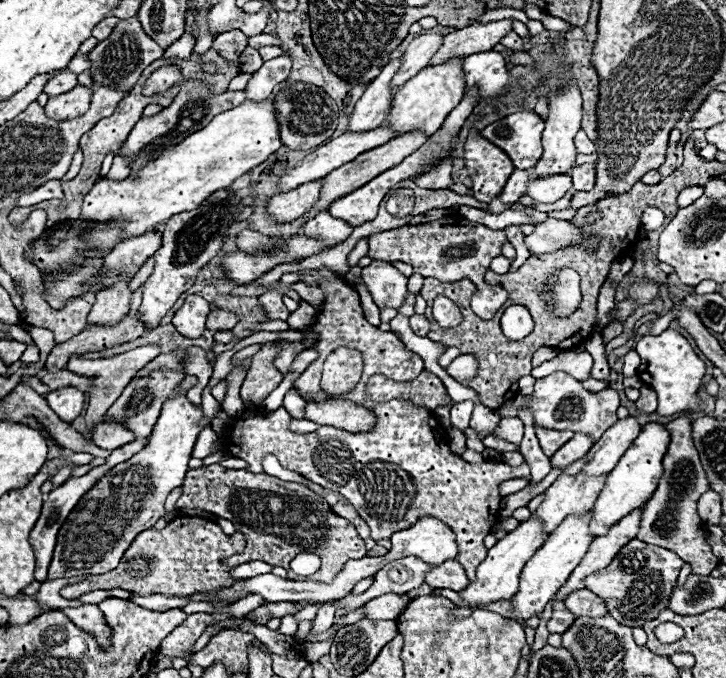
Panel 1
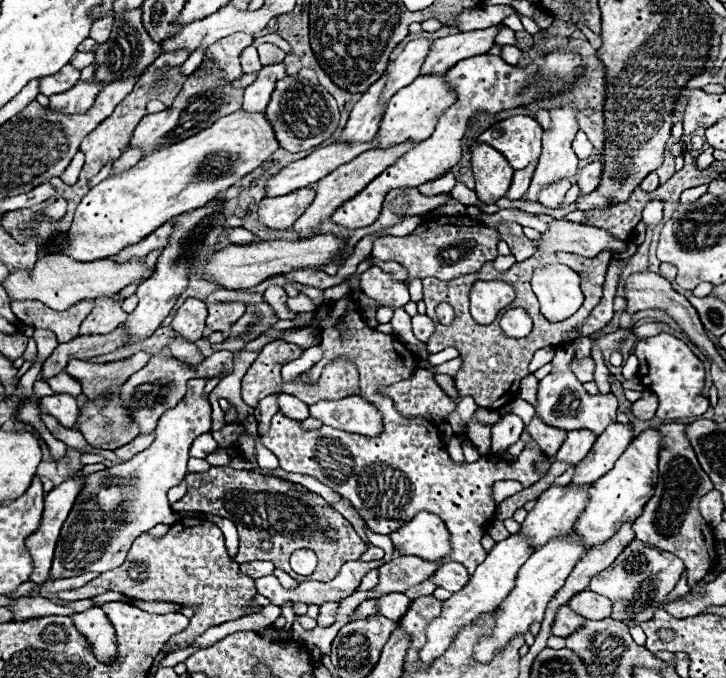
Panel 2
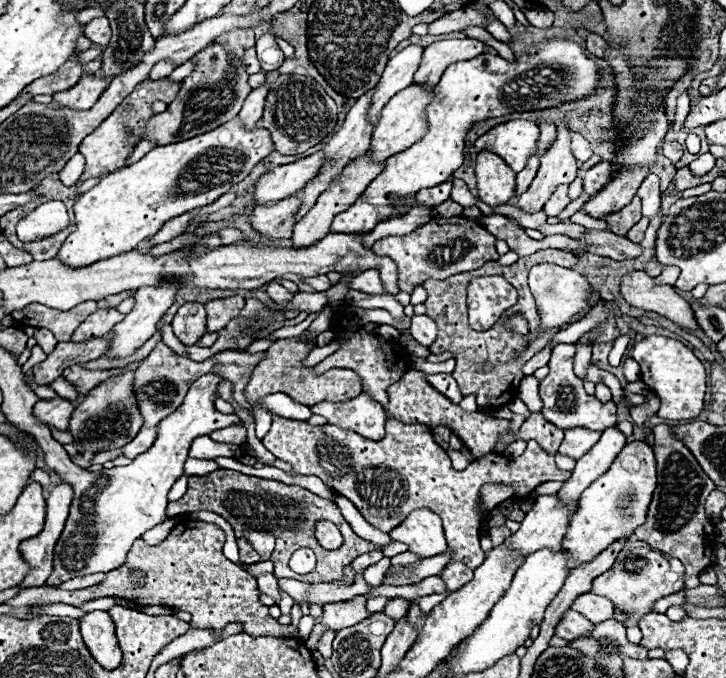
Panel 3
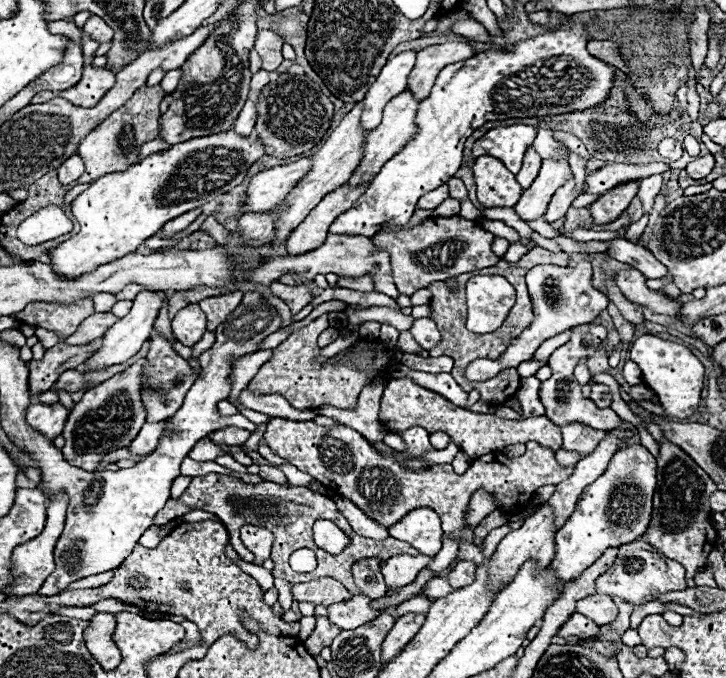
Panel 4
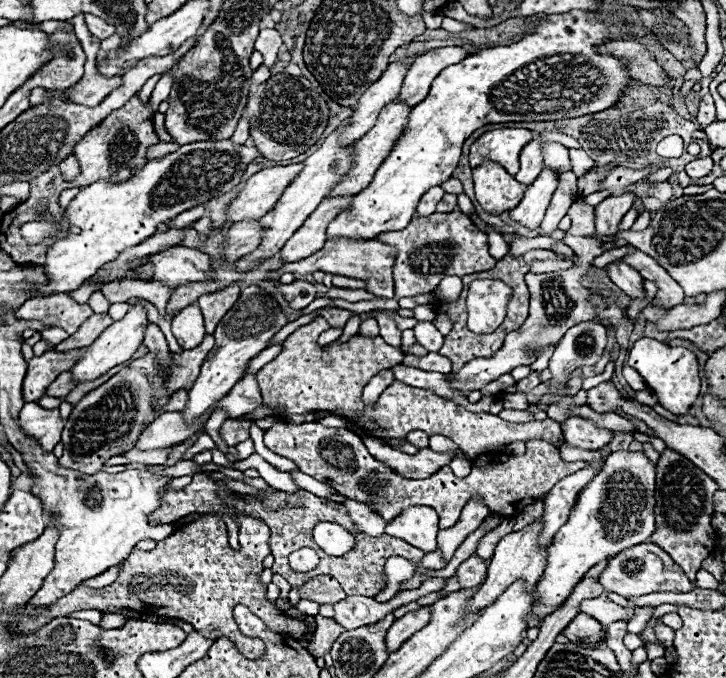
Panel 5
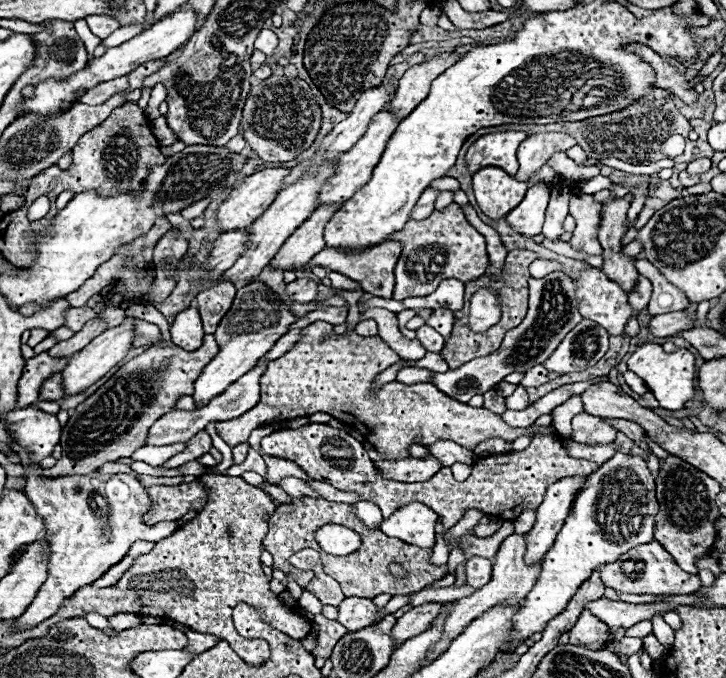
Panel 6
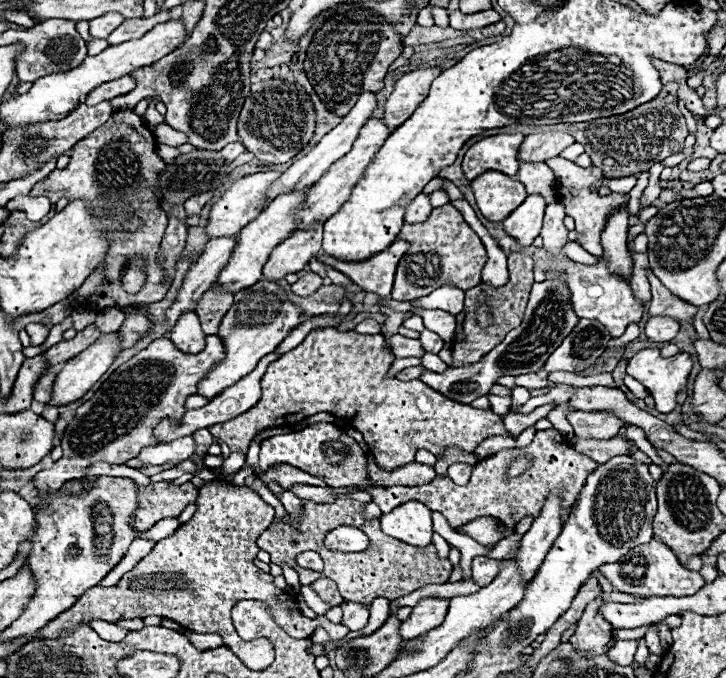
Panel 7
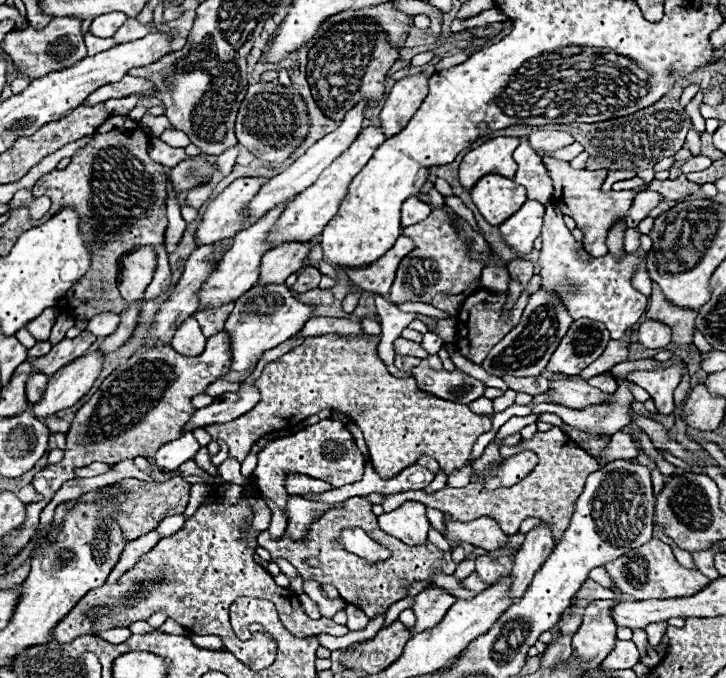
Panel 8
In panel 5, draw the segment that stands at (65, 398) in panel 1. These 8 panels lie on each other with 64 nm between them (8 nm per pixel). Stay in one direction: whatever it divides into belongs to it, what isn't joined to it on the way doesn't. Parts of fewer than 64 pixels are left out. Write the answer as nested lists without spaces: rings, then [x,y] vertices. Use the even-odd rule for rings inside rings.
[[[28,402],[18,414],[18,426],[26,436],[34,438],[44,452],[52,452],[60,442],[64,420],[58,410],[44,410],[36,402]]]

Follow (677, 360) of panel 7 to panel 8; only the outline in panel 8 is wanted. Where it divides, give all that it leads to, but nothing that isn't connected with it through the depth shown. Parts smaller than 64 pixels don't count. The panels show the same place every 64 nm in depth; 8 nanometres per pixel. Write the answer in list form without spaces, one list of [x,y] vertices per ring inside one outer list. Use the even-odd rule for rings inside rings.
[[[666,368],[656,372],[632,372],[628,374],[628,380],[642,386],[654,400],[660,414],[670,414],[674,410],[674,390],[680,384],[680,368]]]

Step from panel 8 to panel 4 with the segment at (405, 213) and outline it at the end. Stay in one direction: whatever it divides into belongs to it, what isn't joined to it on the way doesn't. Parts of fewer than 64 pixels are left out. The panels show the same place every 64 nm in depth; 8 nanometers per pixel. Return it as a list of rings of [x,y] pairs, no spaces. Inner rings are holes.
[[[442,186],[442,188],[436,188],[424,196],[420,196],[418,200],[418,208],[420,210],[434,210],[440,202],[444,202],[448,198],[448,186]]]

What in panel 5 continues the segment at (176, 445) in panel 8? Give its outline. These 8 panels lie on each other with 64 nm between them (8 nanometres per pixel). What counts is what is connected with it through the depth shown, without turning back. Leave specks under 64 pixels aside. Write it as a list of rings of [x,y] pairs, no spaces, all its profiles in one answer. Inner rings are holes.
[[[130,450],[126,454],[122,454],[124,458],[128,458],[130,462],[142,462],[142,464],[164,464],[166,458],[170,456],[170,450]]]

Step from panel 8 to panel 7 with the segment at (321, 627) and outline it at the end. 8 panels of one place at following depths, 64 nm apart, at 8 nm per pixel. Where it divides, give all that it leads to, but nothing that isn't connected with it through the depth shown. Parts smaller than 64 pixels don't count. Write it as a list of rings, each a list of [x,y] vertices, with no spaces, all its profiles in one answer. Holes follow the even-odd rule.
[[[320,616],[320,618],[316,620],[316,624],[322,626],[322,628],[330,634],[332,640],[340,640],[340,638],[344,638],[344,636],[348,634],[348,628],[346,628],[346,626],[342,626],[342,624],[332,624],[326,616]]]

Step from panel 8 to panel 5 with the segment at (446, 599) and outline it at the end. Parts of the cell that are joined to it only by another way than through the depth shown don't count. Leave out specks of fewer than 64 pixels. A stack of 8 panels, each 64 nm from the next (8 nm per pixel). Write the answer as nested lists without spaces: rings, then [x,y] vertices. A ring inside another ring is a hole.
[[[422,606],[420,610],[408,612],[402,618],[398,618],[386,634],[388,652],[394,652],[396,648],[400,648],[400,644],[404,644],[404,640],[412,638],[418,630],[422,630],[424,624],[430,622],[430,616],[432,616],[430,606]]]

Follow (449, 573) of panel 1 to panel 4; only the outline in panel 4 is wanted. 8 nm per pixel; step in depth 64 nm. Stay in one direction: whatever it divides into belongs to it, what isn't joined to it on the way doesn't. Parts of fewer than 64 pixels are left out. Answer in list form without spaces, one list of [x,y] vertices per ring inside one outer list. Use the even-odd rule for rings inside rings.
[[[460,560],[456,564],[456,568],[450,572],[448,580],[454,588],[464,588],[466,584],[472,584],[476,580],[476,570],[478,570],[478,564],[472,564],[468,560]]]

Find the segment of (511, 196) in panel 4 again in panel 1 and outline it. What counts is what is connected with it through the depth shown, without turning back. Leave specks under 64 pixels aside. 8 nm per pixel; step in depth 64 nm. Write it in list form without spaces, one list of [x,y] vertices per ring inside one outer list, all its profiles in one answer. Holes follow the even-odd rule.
[[[476,128],[470,132],[464,146],[466,168],[472,178],[474,198],[480,202],[492,202],[504,190],[508,176],[514,172],[512,160],[492,142],[482,140]]]

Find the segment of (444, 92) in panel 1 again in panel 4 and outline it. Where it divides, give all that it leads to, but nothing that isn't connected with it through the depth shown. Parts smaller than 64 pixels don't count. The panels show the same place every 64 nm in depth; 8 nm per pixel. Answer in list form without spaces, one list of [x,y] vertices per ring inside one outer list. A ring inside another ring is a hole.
[[[402,92],[398,94],[396,98],[392,98],[386,108],[384,108],[384,116],[382,116],[382,122],[378,128],[370,130],[366,134],[366,148],[364,148],[364,156],[358,164],[358,168],[352,172],[348,184],[350,186],[358,186],[358,184],[366,184],[372,180],[372,176],[376,176],[376,172],[382,168],[384,160],[388,160],[392,154],[396,154],[414,134],[416,134],[416,124],[414,124],[414,118],[416,118],[416,112],[418,112],[418,102],[412,98],[410,92]]]

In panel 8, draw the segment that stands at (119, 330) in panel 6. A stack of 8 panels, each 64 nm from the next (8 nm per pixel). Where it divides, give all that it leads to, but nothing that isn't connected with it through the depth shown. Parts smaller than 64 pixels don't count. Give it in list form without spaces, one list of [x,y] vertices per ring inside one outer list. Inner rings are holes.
[[[90,348],[86,356],[74,360],[66,368],[60,368],[54,376],[48,378],[48,386],[42,398],[34,404],[28,404],[28,412],[38,420],[44,420],[60,410],[74,406],[94,384],[102,370],[104,354],[96,348]]]

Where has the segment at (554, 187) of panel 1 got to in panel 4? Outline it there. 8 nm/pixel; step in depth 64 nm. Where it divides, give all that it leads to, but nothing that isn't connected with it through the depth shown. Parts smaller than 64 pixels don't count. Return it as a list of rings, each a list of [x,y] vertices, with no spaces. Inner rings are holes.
[[[570,178],[564,186],[560,186],[560,188],[554,192],[554,196],[552,196],[550,204],[548,204],[548,210],[546,210],[546,214],[544,214],[544,218],[546,218],[548,224],[552,224],[552,222],[556,222],[558,218],[566,216],[566,210],[572,206],[572,202],[574,202],[574,198],[576,198],[574,186],[576,186],[576,184],[574,184],[574,178]]]

